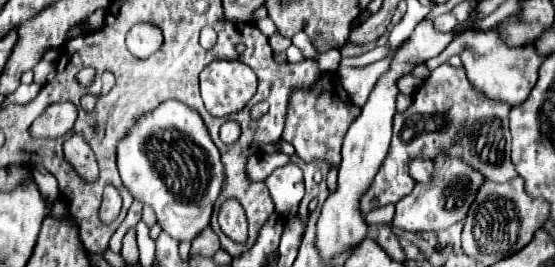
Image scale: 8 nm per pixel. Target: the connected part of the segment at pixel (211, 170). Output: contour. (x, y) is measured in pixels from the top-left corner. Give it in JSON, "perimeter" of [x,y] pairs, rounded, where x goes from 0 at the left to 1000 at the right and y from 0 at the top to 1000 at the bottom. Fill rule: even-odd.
{"perimeter":[[[317,375],[288,390],[288,404],[259,427],[259,442],[252,442],[245,472],[238,472],[231,517],[223,517],[223,532],[216,532],[213,547],[213,637],[223,697],[241,734],[241,749],[270,772],[281,794],[292,861],[321,906],[346,906],[371,846],[378,846],[386,757],[393,749],[407,674],[396,562],[382,532],[360,427]]]}

